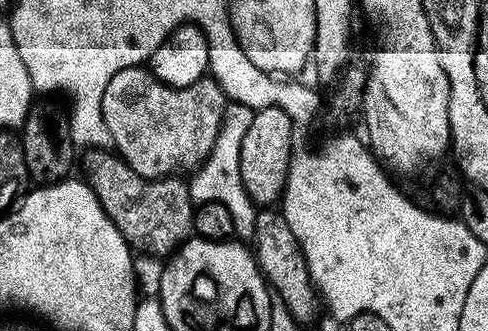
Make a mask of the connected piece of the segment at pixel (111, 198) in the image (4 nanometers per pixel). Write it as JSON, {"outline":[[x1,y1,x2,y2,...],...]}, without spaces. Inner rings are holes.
{"outline":[[94,148,89,151,86,159,81,159,80,166,86,169,85,181,94,190,97,205,104,208,104,212,112,220,112,224,124,236,131,251,151,254,154,258,165,259,173,255,174,251,194,234,194,207,196,203,190,199,190,188,178,176,148,179,137,175,117,153,106,148]]}

